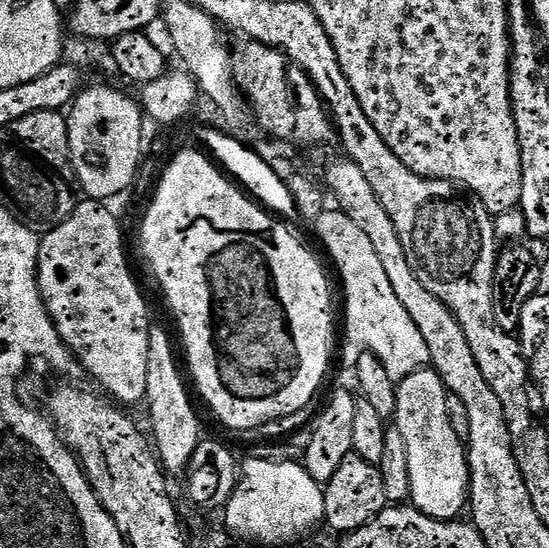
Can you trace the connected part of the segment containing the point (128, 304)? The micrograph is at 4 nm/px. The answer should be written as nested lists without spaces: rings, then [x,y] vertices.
[[[100,202],[77,203],[74,214],[55,225],[40,245],[40,292],[60,336],[73,353],[80,355],[90,375],[116,400],[145,399],[148,391],[148,355],[150,354],[150,319],[148,304],[128,269],[124,236],[114,213]]]

